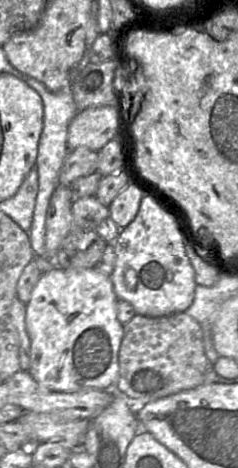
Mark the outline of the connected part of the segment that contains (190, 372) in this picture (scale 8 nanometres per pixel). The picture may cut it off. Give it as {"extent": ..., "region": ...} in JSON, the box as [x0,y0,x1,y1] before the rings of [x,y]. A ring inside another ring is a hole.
{"extent":[115,312,217,414],"region":[[[185,312],[160,317],[136,314],[123,325],[123,338],[119,353],[119,374],[115,389],[125,397],[133,398],[130,409],[136,414],[140,406],[200,385],[217,382],[217,373],[204,350],[203,332],[200,324]]]}

